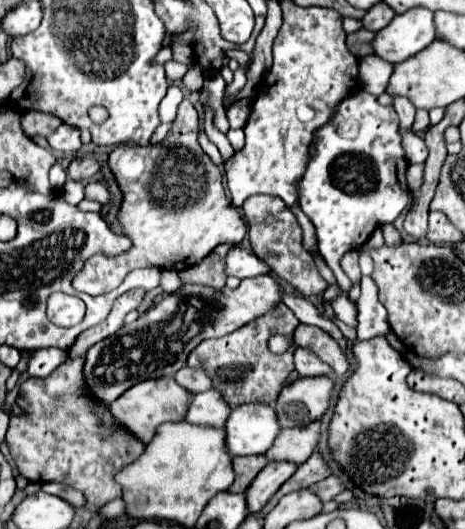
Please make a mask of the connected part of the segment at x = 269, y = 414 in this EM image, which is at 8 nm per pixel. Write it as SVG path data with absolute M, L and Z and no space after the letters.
M263 403L241 405L231 411L225 423L225 449L233 457L265 453L279 431L273 407Z

